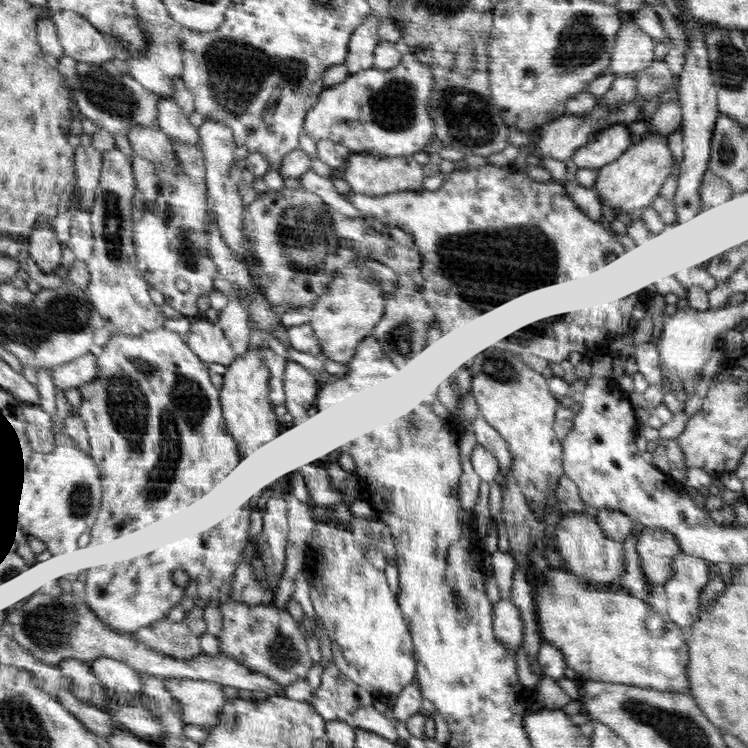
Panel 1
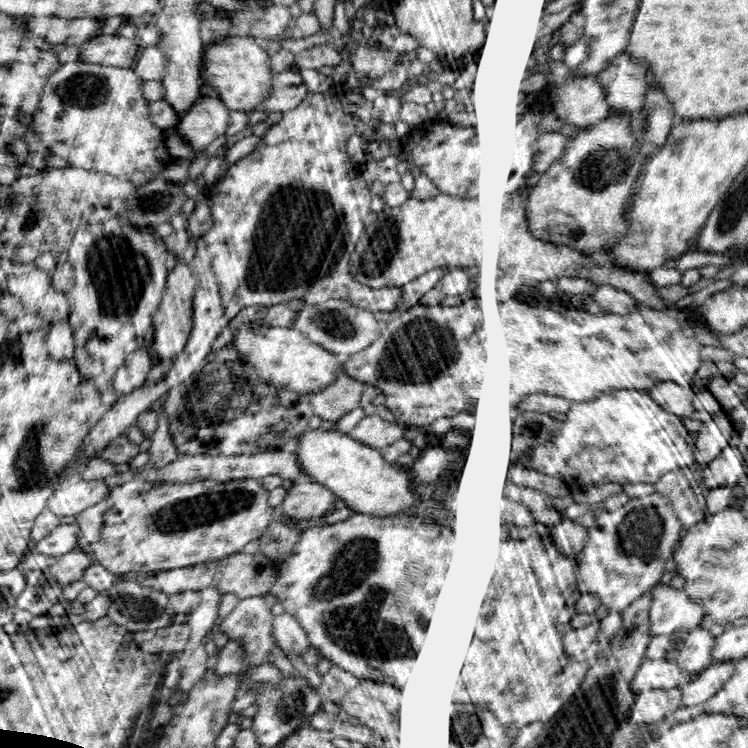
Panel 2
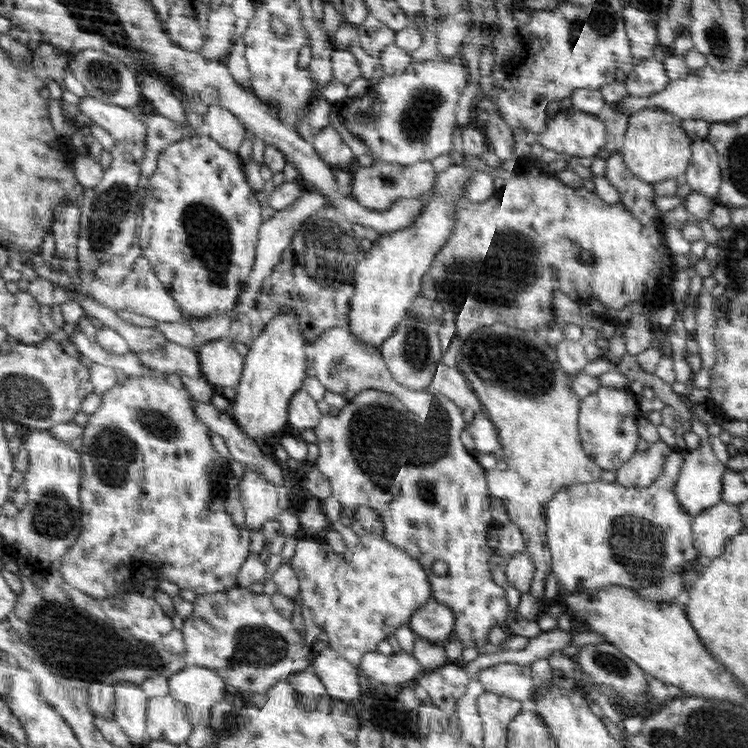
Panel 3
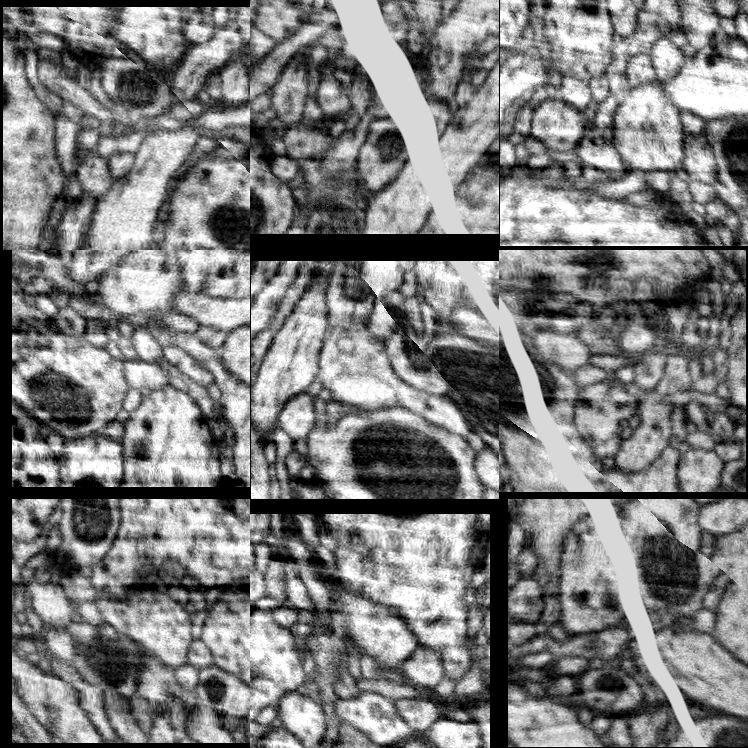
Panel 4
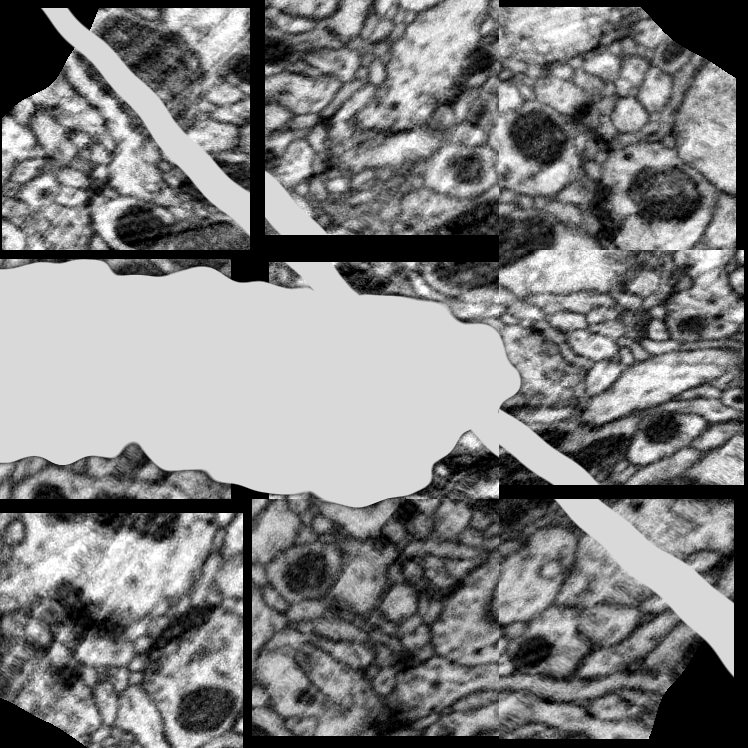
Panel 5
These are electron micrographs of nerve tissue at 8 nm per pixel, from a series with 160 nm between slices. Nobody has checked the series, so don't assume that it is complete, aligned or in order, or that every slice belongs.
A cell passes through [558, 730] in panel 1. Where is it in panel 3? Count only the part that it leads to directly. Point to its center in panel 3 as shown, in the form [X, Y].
[516, 681]

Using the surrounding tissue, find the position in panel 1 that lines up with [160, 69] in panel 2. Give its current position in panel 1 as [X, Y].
[629, 86]

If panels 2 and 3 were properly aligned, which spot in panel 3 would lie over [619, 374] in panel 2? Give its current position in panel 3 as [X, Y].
[435, 583]

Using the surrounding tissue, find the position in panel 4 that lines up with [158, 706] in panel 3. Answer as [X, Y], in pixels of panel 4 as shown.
[184, 710]

